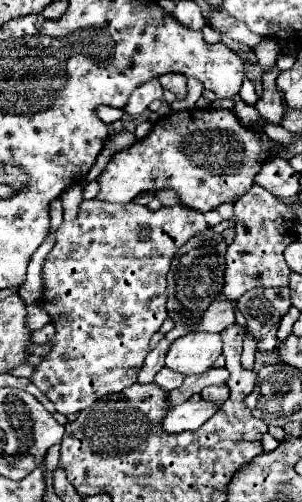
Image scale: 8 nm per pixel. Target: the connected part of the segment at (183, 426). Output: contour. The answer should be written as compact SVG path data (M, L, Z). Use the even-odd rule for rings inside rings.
M184 402L174 406L166 418L164 418L164 430L168 432L184 432L184 430L196 430L200 428L206 420L210 420L216 412L220 410L220 404L216 402Z

